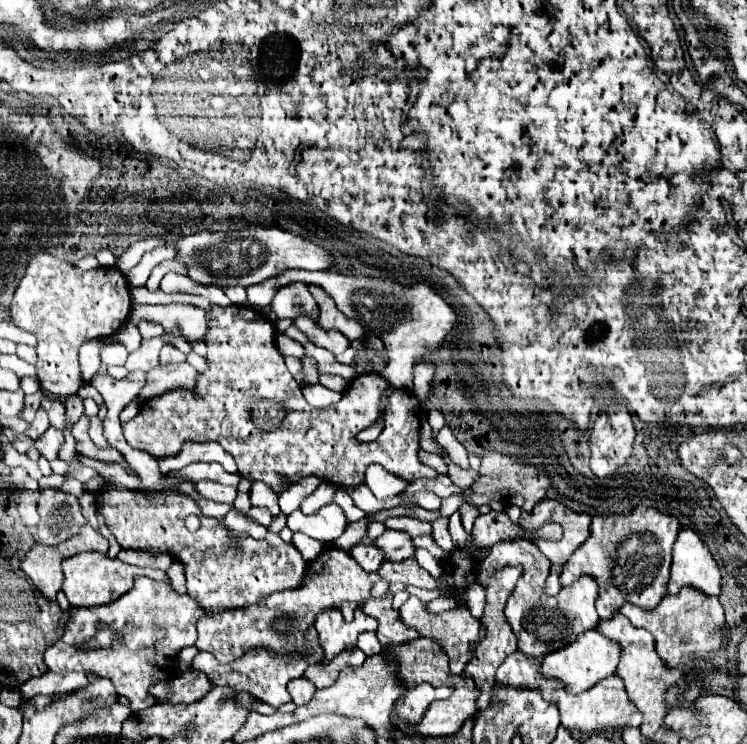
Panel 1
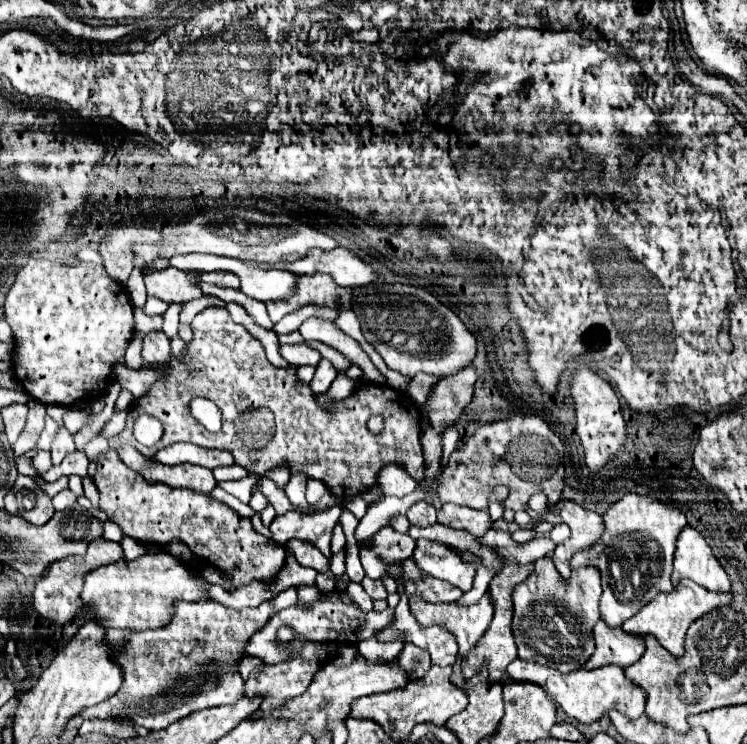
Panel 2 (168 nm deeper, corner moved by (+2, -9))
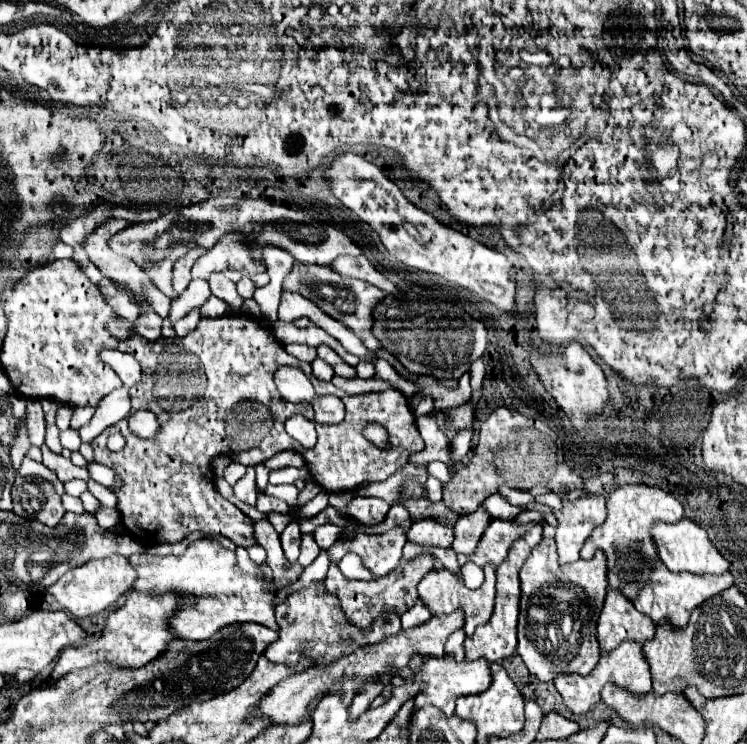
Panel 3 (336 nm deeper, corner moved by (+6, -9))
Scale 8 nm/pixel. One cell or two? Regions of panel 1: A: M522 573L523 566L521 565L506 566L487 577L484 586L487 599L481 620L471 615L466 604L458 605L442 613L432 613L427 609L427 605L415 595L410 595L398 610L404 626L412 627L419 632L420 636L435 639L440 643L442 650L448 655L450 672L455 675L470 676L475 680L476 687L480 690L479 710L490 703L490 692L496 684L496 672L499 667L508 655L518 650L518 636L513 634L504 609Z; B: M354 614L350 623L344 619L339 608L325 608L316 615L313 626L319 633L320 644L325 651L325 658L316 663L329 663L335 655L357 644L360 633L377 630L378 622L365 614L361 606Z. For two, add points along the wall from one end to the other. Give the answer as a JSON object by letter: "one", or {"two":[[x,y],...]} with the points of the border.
{"A":{"two":[[481,620],[481,625],[485,629],[484,636],[472,646],[472,657],[461,674]]},"B":"one"}

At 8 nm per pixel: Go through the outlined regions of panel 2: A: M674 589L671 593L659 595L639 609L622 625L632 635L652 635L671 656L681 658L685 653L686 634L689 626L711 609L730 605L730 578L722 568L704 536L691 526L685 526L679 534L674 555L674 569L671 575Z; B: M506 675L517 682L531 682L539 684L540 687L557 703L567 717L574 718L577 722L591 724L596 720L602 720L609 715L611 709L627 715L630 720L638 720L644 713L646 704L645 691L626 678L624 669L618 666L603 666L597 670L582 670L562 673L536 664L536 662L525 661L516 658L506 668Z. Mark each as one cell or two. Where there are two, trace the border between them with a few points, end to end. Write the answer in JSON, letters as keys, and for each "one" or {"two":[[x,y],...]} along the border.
{"A":{"two":[[675,586],[682,579],[690,578],[710,591],[729,593]]},"B":"one"}

